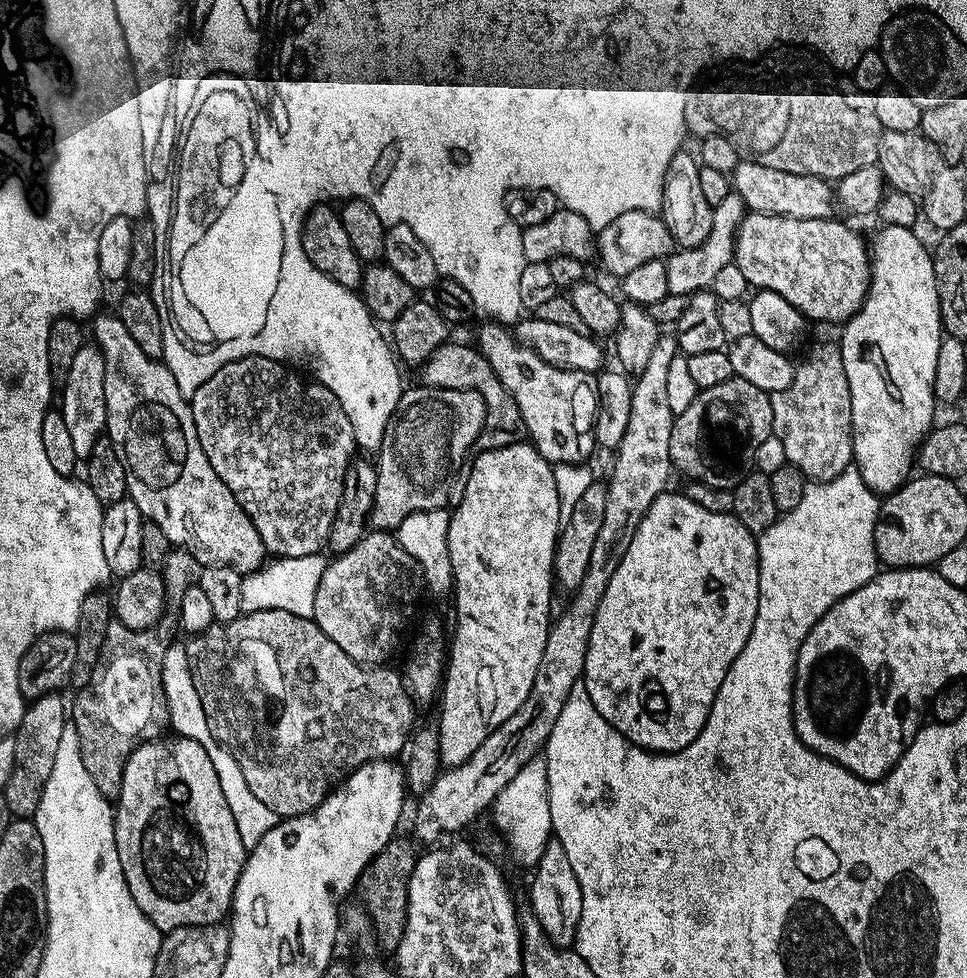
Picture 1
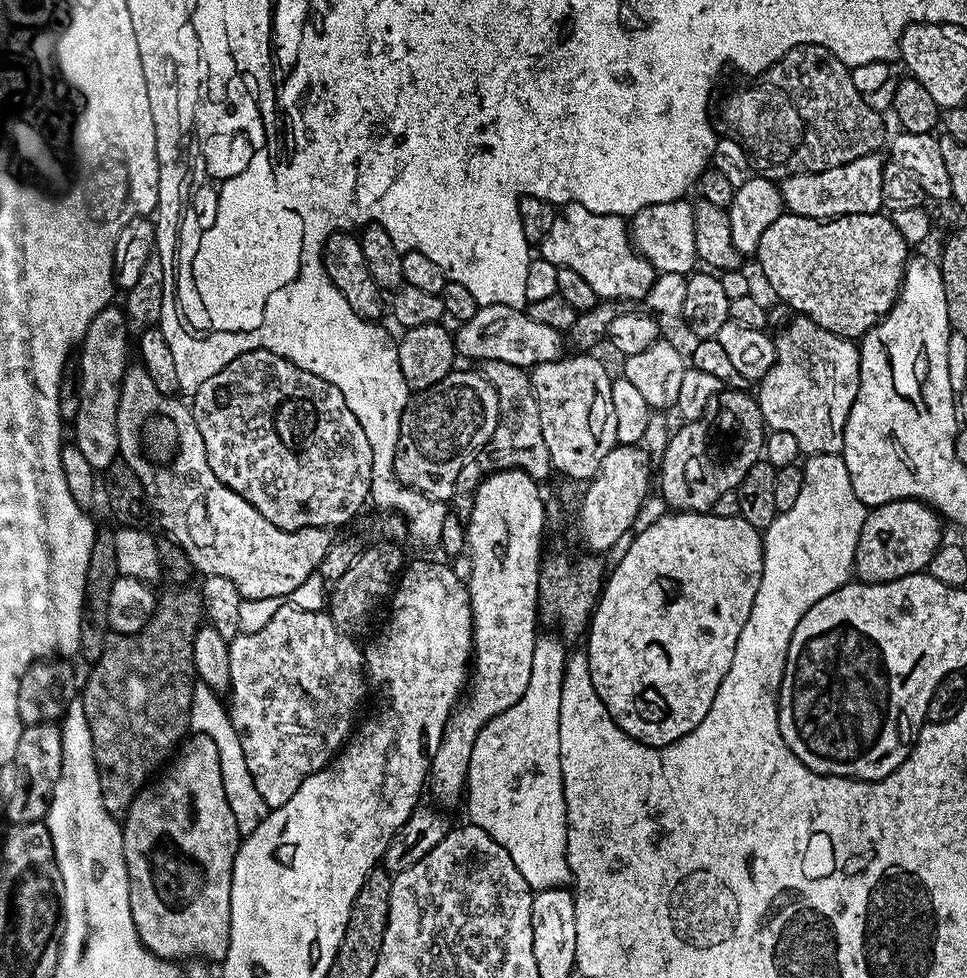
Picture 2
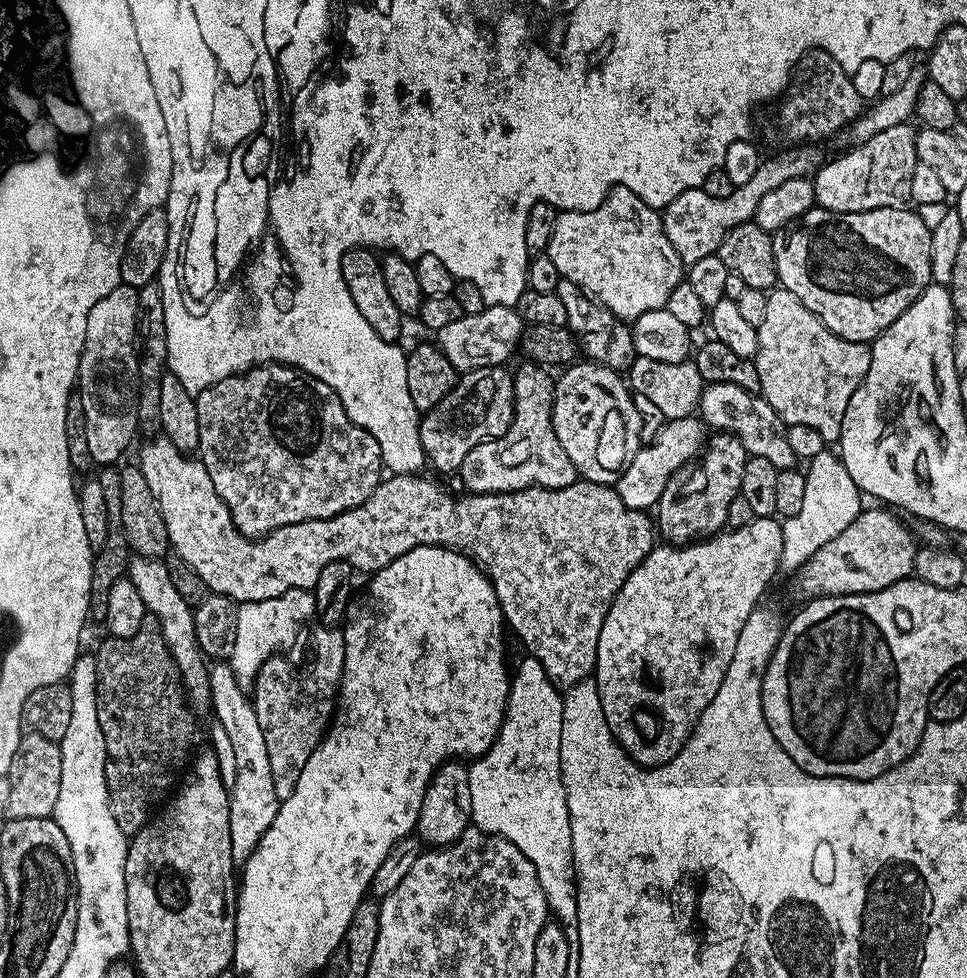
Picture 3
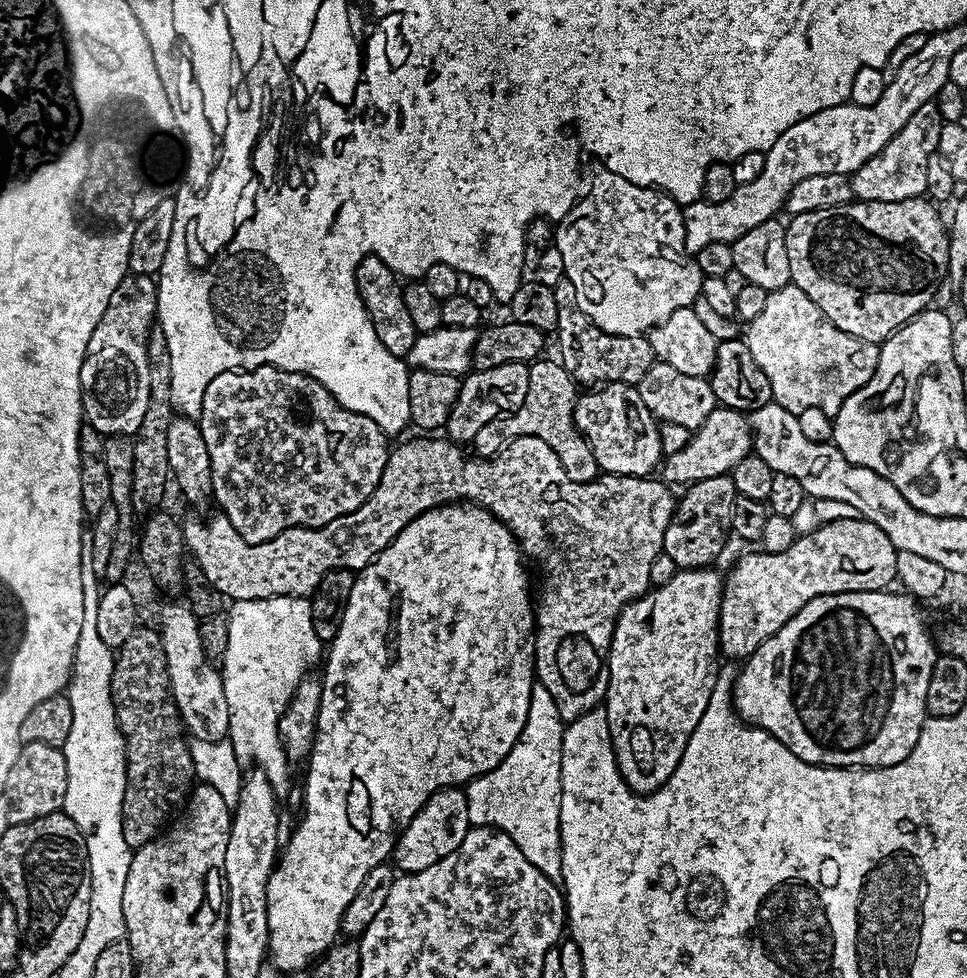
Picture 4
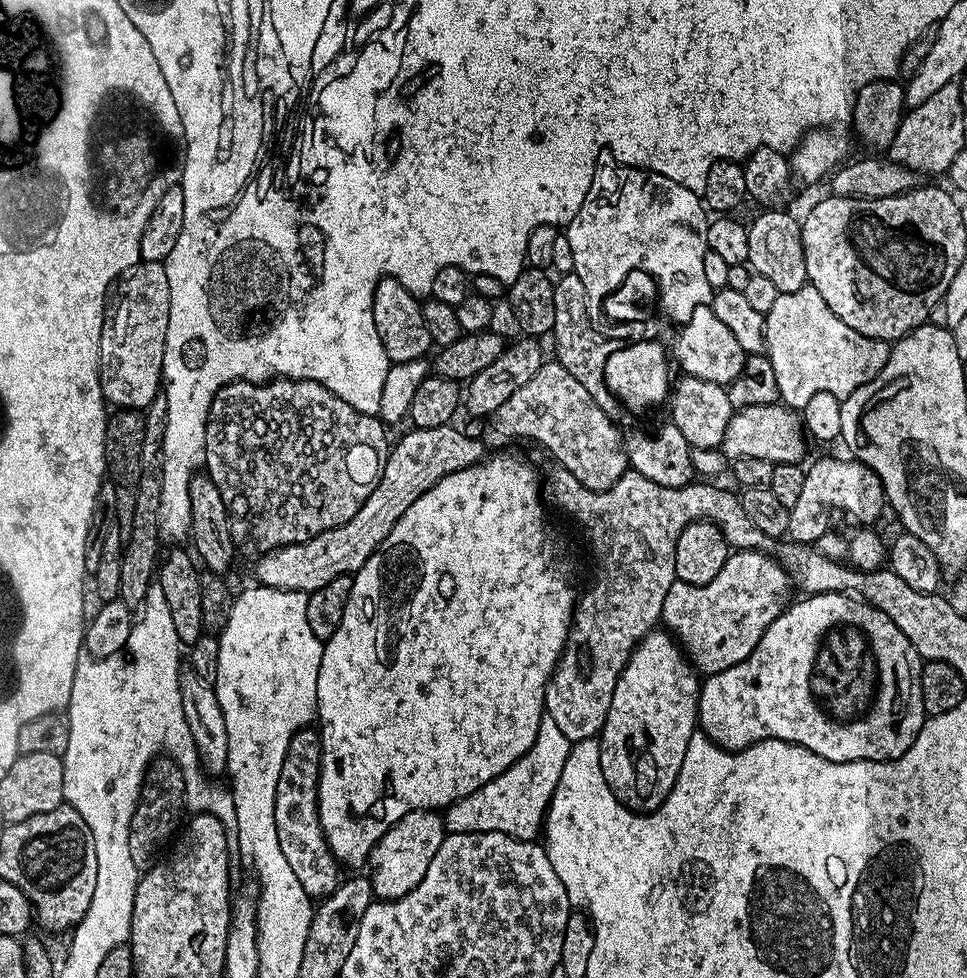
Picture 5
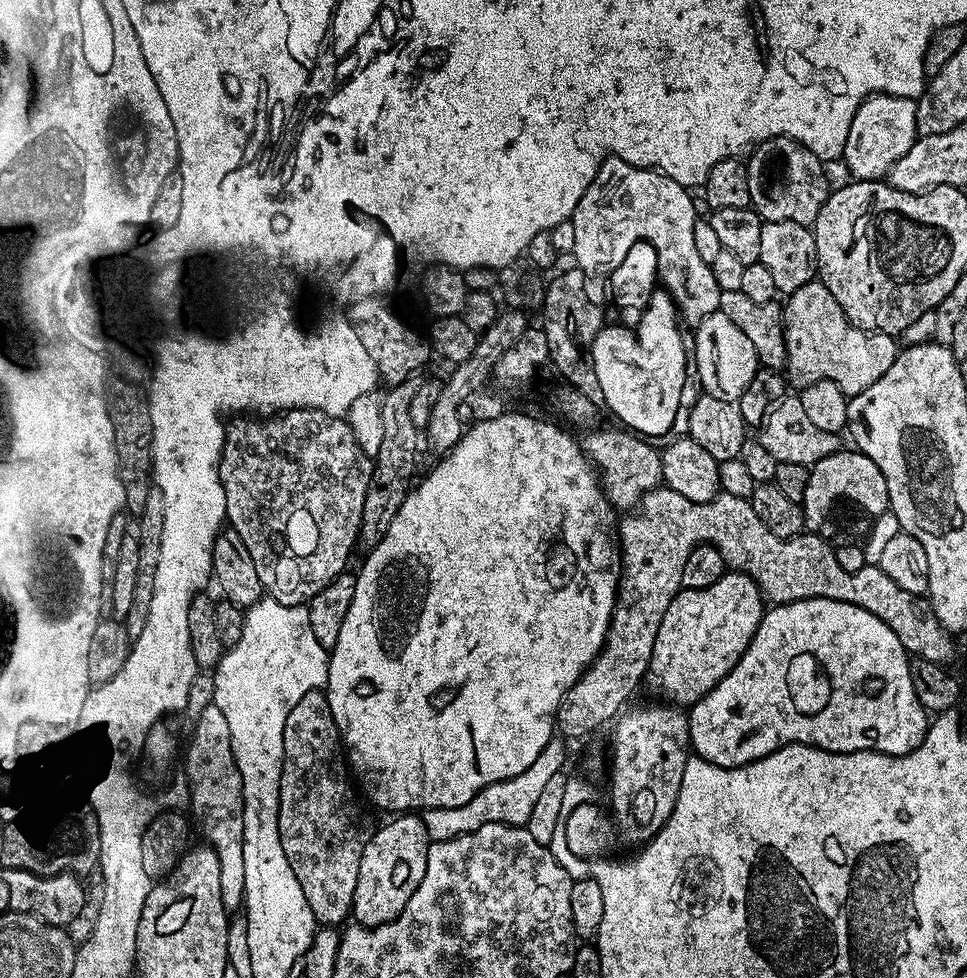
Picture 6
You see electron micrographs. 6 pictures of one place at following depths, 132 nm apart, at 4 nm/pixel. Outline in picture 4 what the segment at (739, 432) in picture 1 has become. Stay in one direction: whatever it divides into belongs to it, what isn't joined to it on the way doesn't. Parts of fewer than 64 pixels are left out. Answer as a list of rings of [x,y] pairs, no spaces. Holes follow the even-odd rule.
[[[731,475],[715,476],[687,485],[676,501],[676,509],[670,518],[670,526],[666,526],[663,555],[677,569],[706,568],[715,565],[716,559],[724,552],[730,541],[732,523],[730,514],[734,514],[736,487]]]

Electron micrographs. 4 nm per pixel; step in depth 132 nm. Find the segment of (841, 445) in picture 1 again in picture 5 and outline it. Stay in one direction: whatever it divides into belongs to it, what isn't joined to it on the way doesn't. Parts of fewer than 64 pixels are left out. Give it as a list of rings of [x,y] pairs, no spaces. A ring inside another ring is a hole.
[[[810,283],[802,290],[782,292],[775,300],[774,306],[764,313],[764,352],[770,366],[774,366],[774,378],[778,378],[780,400],[793,410],[803,410],[806,402],[814,398],[814,394],[834,394],[841,398],[854,394],[858,386],[870,382],[886,366],[890,351],[889,341],[870,338],[866,334],[858,334],[858,330],[850,330],[830,306],[826,306],[822,294],[814,290]]]

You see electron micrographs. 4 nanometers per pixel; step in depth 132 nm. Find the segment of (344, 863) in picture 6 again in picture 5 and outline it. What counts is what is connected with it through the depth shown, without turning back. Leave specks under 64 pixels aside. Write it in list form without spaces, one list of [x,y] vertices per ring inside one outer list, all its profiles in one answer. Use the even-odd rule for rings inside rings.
[[[309,726],[300,729],[290,738],[290,746],[286,750],[286,758],[282,762],[282,774],[278,774],[278,790],[274,798],[274,826],[278,830],[278,846],[282,846],[282,854],[290,867],[294,869],[294,875],[298,877],[298,883],[306,894],[313,898],[323,898],[340,885],[342,879],[341,865],[336,855],[330,850],[328,839],[324,837],[322,822],[320,821],[320,807],[318,806],[318,794],[320,782],[320,742],[315,727]]]

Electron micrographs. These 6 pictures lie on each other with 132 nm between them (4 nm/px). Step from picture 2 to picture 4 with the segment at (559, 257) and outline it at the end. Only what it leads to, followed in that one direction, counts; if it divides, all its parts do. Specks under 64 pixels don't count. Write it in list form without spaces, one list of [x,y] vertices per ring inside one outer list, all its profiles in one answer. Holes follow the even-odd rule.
[[[600,170],[600,173],[593,178],[592,185],[589,188],[587,185],[586,191],[577,200],[576,205],[564,215],[563,220],[559,221],[554,228],[554,247],[558,250],[558,254],[562,254],[564,275],[574,286],[578,306],[581,308],[582,314],[586,314],[590,318],[590,322],[594,322],[594,326],[601,328],[604,333],[629,338],[644,336],[662,322],[666,322],[666,318],[670,318],[670,314],[674,314],[674,310],[693,307],[696,301],[701,299],[700,288],[704,285],[704,276],[700,273],[700,268],[696,264],[693,253],[686,250],[685,238],[684,209],[676,203],[676,199],[669,196],[668,193],[660,191],[659,188],[638,186],[634,182],[622,178],[617,172],[607,170]]]

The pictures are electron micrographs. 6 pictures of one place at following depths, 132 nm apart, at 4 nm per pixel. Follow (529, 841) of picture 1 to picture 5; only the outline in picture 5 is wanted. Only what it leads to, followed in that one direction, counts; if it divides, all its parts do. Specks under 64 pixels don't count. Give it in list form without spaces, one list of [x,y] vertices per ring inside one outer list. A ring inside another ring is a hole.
[[[546,714],[540,723],[538,738],[534,738],[534,746],[530,746],[514,766],[446,809],[443,813],[445,829],[449,833],[501,832],[517,840],[535,841],[541,835],[558,778],[562,778],[562,766],[566,766],[572,746],[573,741],[568,740],[554,718]]]

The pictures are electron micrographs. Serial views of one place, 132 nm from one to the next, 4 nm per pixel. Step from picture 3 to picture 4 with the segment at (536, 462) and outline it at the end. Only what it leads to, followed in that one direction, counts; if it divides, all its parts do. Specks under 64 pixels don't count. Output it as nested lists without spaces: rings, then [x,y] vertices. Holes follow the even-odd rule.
[[[539,358],[528,364],[530,390],[526,390],[526,402],[522,402],[522,406],[518,406],[516,412],[482,426],[482,430],[478,430],[478,434],[470,444],[471,447],[476,447],[477,457],[487,458],[496,455],[504,447],[506,438],[514,436],[542,438],[542,442],[546,442],[546,446],[550,446],[550,450],[558,454],[562,470],[566,470],[566,474],[570,474],[574,482],[585,484],[601,475],[601,470],[594,458],[594,450],[588,444],[584,433],[576,428],[574,410],[578,385],[563,364],[555,359],[552,359],[553,361],[546,359]]]

